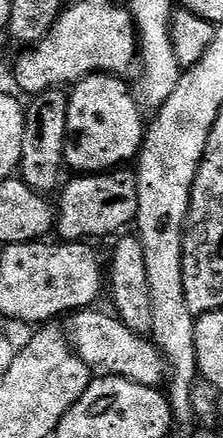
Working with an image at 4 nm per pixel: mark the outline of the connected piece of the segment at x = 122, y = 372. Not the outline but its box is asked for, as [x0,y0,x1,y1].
[69,310,169,388]

